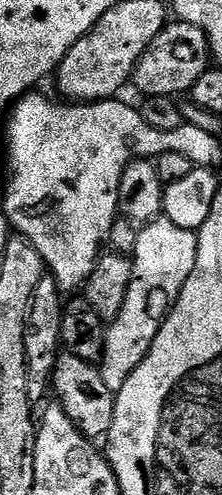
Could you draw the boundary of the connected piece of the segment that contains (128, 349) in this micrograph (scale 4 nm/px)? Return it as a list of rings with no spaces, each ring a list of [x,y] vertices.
[[[167,219],[151,221],[140,229],[136,251],[131,258],[130,291],[126,291],[126,303],[122,303],[122,311],[107,326],[104,356],[98,362],[102,379],[106,379],[106,387],[110,387],[112,393],[120,392],[126,379],[130,379],[138,363],[142,363],[150,351],[186,279],[190,279],[190,271],[194,271],[197,251],[197,234],[191,229],[178,227]]]

